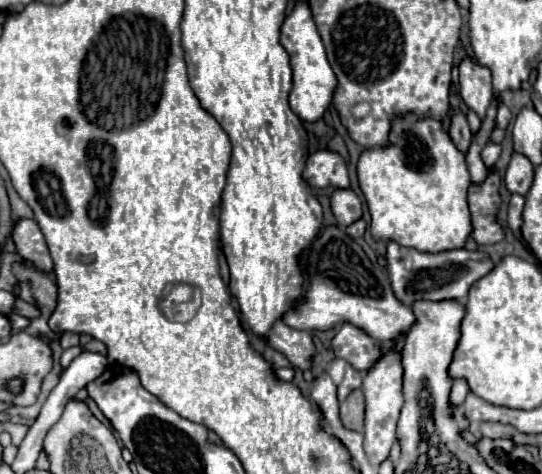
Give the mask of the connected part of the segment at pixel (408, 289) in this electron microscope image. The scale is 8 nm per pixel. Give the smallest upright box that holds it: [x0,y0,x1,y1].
[386,242,494,308]

